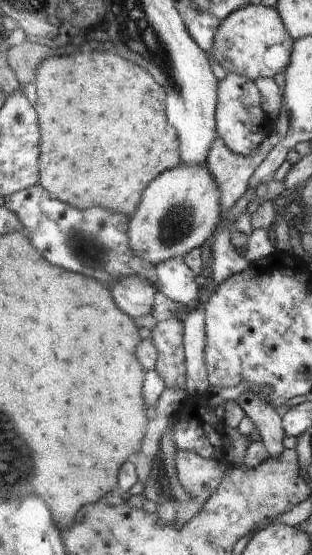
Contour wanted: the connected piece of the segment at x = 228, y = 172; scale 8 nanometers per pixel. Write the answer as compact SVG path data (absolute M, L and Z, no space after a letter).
M274 133L268 139L263 139L256 149L252 149L250 155L243 156L230 151L219 137L213 139L205 163L221 189L223 210L227 216L230 208L249 189L252 174L258 171L260 163L278 142L278 134Z

